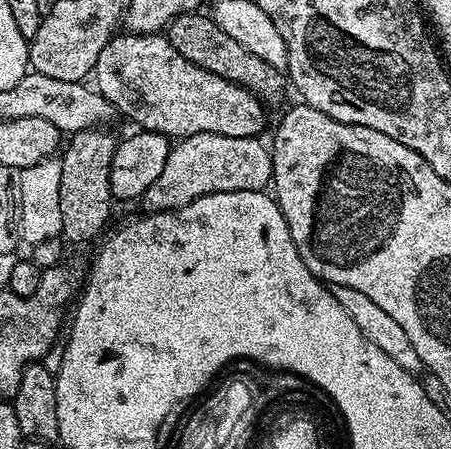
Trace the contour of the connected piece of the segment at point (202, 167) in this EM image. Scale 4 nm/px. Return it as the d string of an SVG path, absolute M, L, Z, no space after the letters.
M212 132L193 134L175 141L170 147L170 155L160 177L144 195L145 209L150 212L179 210L200 196L216 192L265 191L271 185L274 169L270 159L271 151L267 143L265 146L262 141L261 137L237 138Z

